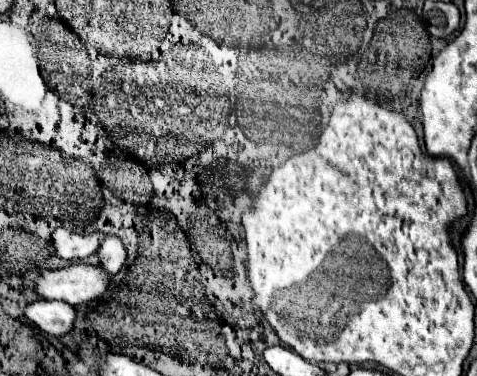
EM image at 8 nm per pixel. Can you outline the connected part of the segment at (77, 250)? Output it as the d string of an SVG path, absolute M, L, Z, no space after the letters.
M61 227L53 231L53 247L61 259L85 259L99 249L99 233L73 233Z

